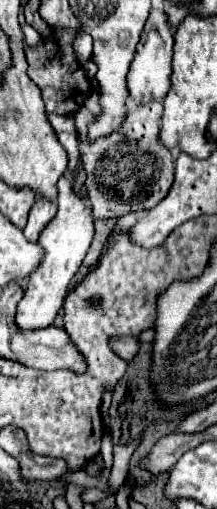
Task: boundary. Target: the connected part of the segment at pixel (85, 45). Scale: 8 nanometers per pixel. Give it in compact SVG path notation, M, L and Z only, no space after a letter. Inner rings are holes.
M81 33L81 37L77 37L77 41L73 45L77 49L77 59L81 63L85 63L87 59L91 59L91 53L93 53L93 39L91 39L91 35Z

